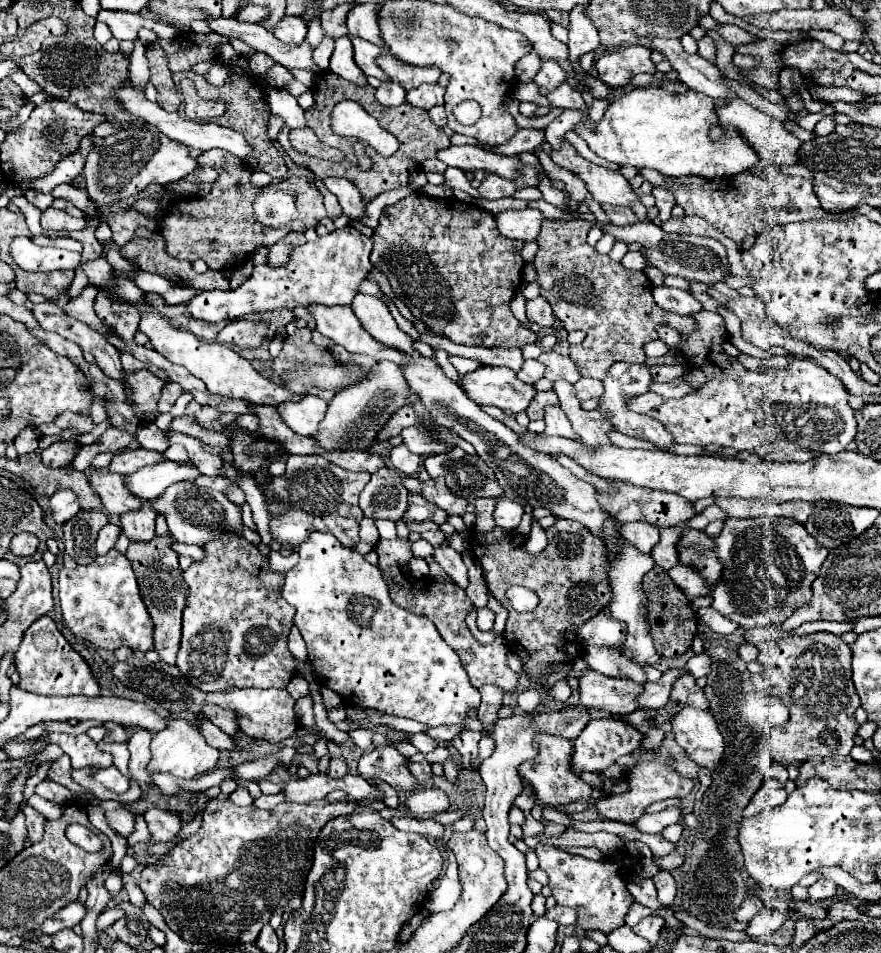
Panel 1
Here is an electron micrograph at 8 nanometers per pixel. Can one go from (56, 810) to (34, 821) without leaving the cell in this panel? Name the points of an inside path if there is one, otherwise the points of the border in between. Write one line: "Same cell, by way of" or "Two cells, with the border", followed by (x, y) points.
Two cells, with the border (26, 805), (31, 806), (31, 808), (37, 810), (37, 812), (39, 812), (40, 814), (43, 814), (47, 821)

